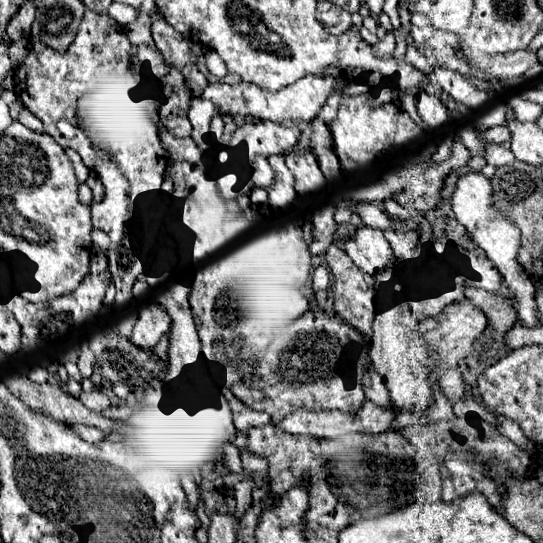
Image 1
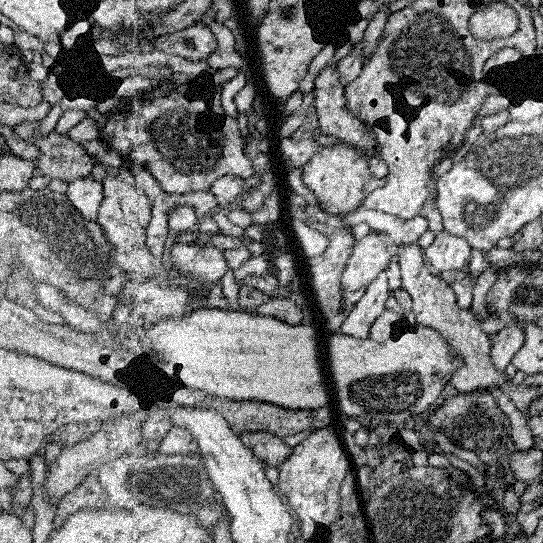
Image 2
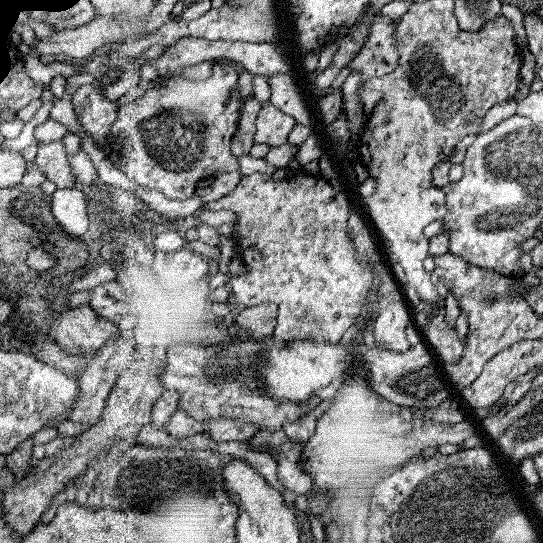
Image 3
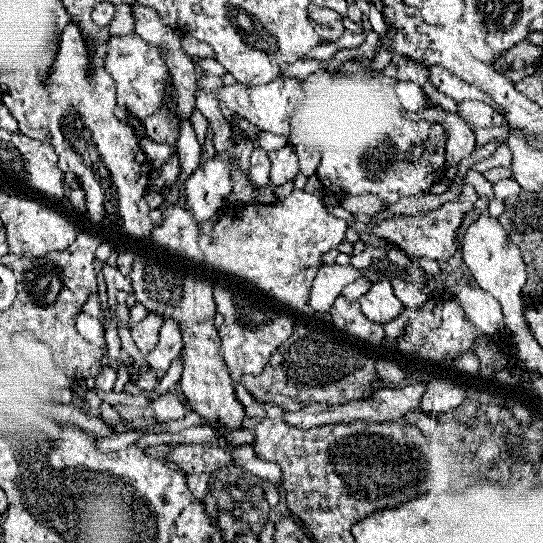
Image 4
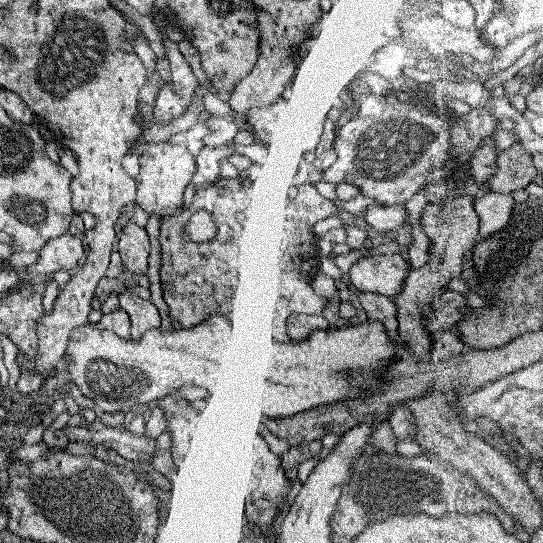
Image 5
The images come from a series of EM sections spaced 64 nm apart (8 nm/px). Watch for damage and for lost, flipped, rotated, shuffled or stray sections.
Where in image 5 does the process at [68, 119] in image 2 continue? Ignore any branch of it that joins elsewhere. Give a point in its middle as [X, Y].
[503, 139]

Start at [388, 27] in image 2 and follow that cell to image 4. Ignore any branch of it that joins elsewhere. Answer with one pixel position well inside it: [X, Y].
[73, 102]

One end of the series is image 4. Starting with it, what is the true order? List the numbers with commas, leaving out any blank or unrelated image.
4, 1, 3, 5, 2

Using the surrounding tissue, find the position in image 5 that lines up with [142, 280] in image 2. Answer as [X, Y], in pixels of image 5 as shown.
[432, 288]

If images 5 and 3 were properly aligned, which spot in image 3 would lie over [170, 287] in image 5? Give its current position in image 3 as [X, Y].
[363, 289]

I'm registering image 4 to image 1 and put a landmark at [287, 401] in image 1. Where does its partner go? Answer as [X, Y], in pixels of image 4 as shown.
[303, 395]

